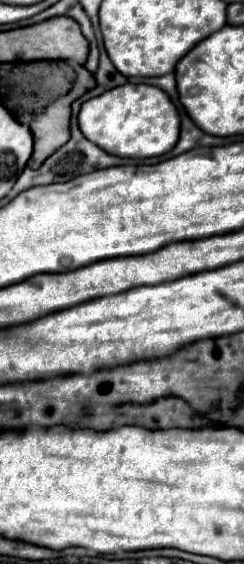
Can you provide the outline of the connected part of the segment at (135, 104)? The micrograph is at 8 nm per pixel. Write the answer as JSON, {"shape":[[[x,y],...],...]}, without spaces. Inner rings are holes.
{"shape":[[[124,83],[98,97],[88,99],[78,115],[82,133],[92,143],[98,143],[104,151],[114,155],[146,159],[168,153],[180,137],[180,115],[170,97],[154,85]]]}

